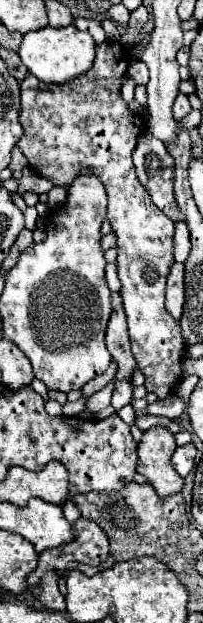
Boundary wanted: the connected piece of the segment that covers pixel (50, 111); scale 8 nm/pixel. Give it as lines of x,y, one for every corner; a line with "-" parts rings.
99,43
97,59
93,67
83,75
65,85
45,85
37,77
27,75
21,81
21,115
19,123
23,125
23,137
17,147
29,161
29,167
41,177
53,181
57,187
69,189
73,179
81,169
91,169
95,177
103,183
107,191
107,219
117,237
117,273
121,279
121,297
127,313
127,325
131,335
131,351
137,361
137,367
145,375
145,387
149,393
155,393
159,399
165,399
177,379
181,379
181,365
185,355
185,341
181,337
181,327
173,321
171,313
165,309
165,281
169,275
169,265
173,265
173,233
175,223
165,217
161,209
157,209
143,189
135,175
135,167
131,161
131,153
137,145
139,135
145,129
145,119
139,113
129,111
127,101
121,97
121,81
129,69
129,51
121,43

